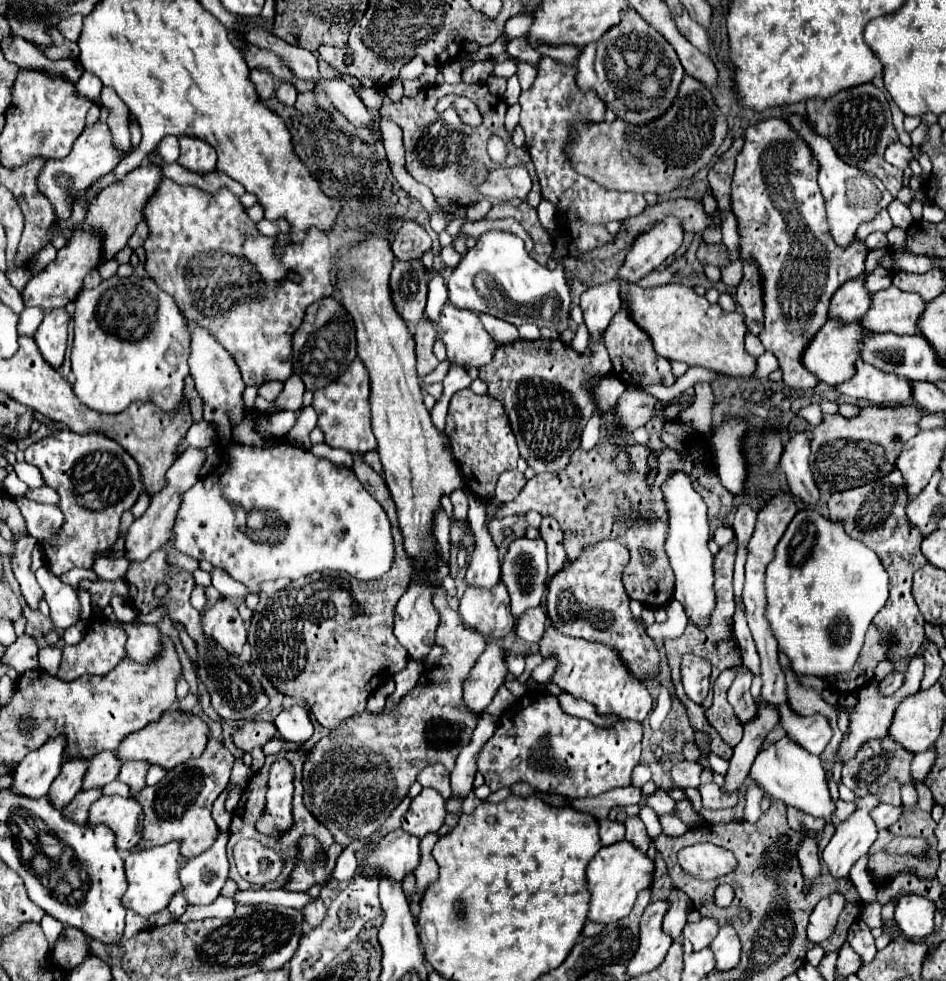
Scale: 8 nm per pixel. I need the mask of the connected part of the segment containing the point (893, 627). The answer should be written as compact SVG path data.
M897 467L889 475L873 483L849 491L833 493L827 503L829 519L845 521L847 535L871 547L881 559L885 571L889 573L889 599L885 607L875 615L873 623L881 629L881 633L897 639L897 645L889 651L889 659L893 661L903 657L913 657L925 639L923 619L911 595L911 579L913 573L923 565L927 565L929 561L921 553L921 541L923 541L921 531L917 531L917 527L913 527L913 523L909 523L905 515L907 503L909 503L909 495L905 491L903 475L901 471L897 471Z

